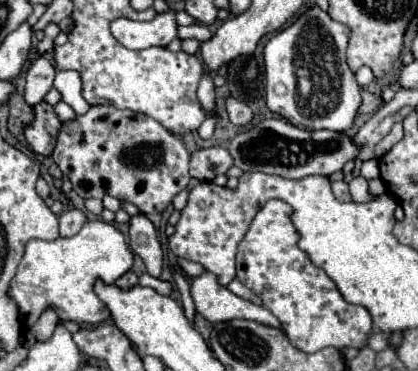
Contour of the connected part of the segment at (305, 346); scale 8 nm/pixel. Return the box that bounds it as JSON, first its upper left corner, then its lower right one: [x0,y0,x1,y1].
[237,200,371,352]

